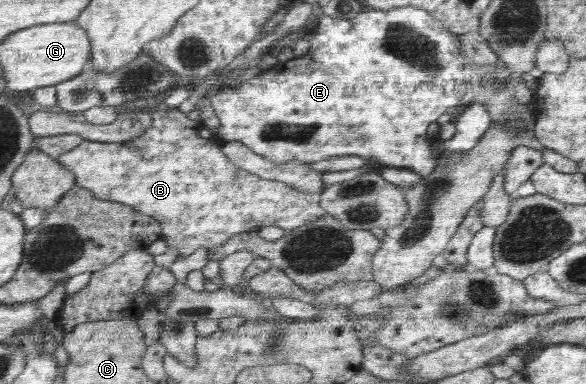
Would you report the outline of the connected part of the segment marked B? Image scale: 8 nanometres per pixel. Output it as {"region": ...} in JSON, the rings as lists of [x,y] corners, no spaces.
{"region":[[[159,106],[151,110],[153,124],[139,138],[127,142],[93,142],[84,140],[79,146],[58,156],[56,161],[70,170],[75,184],[90,190],[94,198],[117,202],[132,207],[135,211],[151,217],[161,225],[161,239],[169,249],[179,252],[179,257],[191,256],[199,248],[211,251],[225,245],[236,234],[247,233],[261,226],[275,225],[285,232],[307,225],[325,216],[320,206],[319,193],[297,190],[284,182],[265,180],[235,166],[221,150],[222,139],[212,140],[199,136],[203,128],[200,120],[191,120],[178,107]]]}

